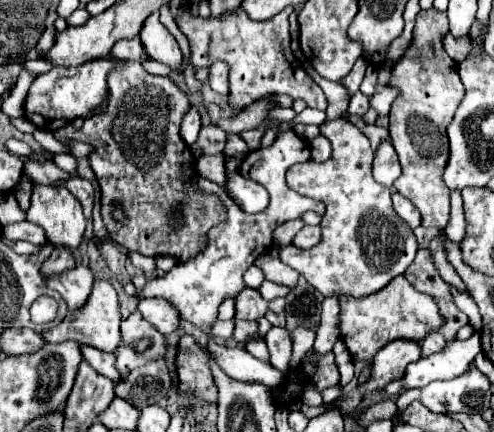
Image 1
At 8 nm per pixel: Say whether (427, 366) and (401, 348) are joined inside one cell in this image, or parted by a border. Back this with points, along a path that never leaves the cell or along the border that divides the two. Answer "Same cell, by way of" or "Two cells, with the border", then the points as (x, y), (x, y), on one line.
Two cells, with the border (380, 390), (395, 378), (402, 377), (406, 367), (414, 361), (419, 361), (421, 357)

